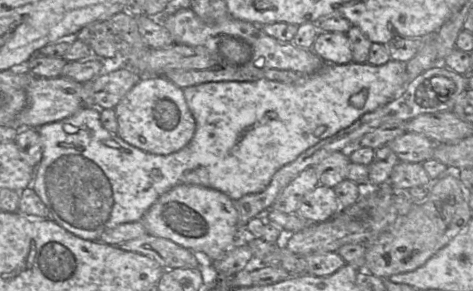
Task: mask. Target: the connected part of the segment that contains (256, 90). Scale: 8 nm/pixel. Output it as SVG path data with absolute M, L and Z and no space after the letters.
M390 59L380 66L353 61L347 64L325 63L320 70L296 84L261 78L189 86L182 90L196 123L195 133L185 147L169 155L150 154L129 145L116 133L103 128L98 108L84 106L70 117L37 128L43 152L29 187L49 209L50 219L77 237L98 241L107 230L141 221L161 195L180 184L218 190L233 201L263 191L280 168L321 140L347 128L365 113L398 98L408 82L406 62Z

